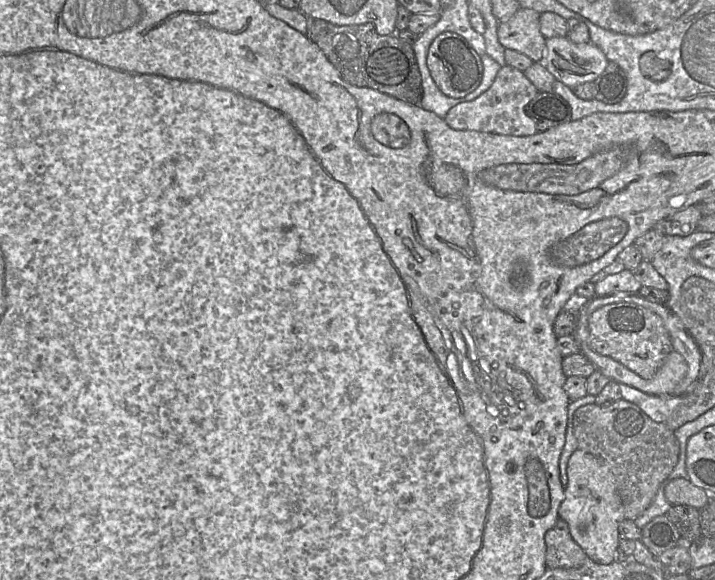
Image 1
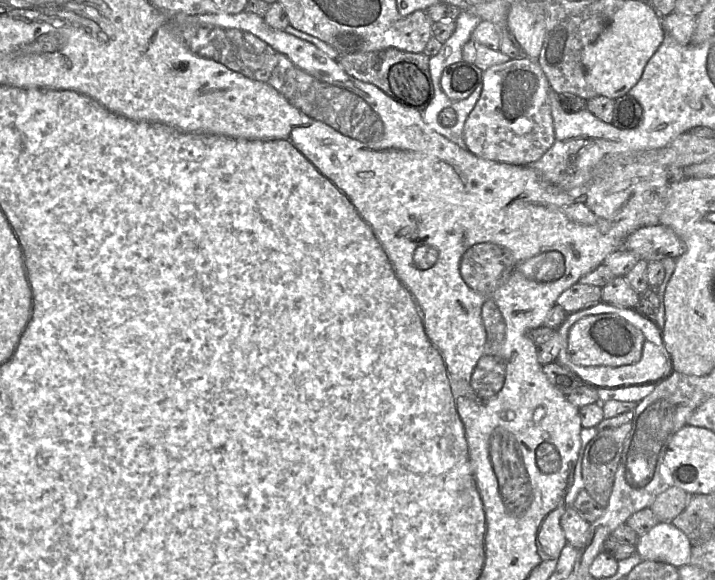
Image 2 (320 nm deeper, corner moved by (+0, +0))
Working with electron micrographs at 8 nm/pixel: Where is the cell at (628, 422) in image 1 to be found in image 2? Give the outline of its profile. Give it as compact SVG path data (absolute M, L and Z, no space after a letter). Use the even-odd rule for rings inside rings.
M630 421L616 428L600 430L585 447L582 458L584 489L602 508L605 508L609 502L623 444L631 427Z

